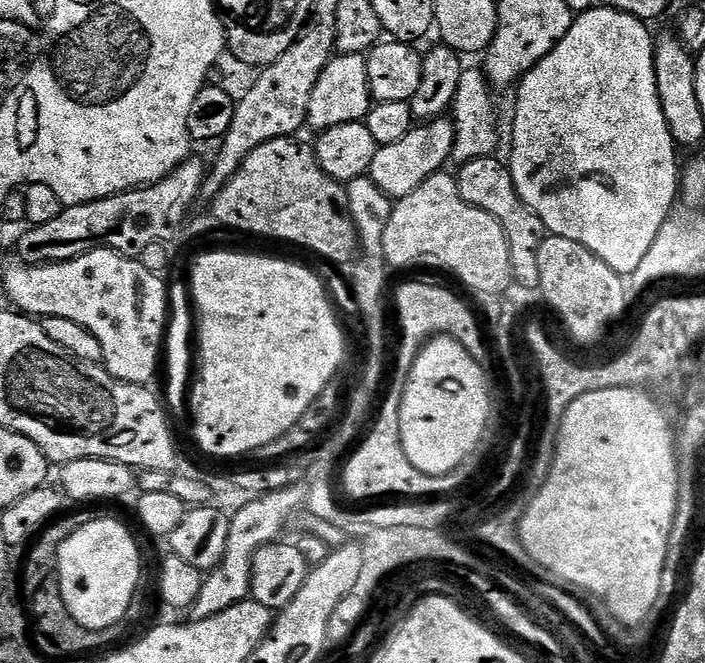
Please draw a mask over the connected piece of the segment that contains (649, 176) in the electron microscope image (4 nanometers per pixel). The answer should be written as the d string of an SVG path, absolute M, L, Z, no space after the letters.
M593 6L585 12L579 13L573 19L570 30L556 43L556 49L546 58L542 58L528 72L525 72L519 81L518 89L520 93L516 96L516 117L512 120L512 160L510 167L514 186L518 194L542 218L545 229L553 236L570 238L586 250L590 250L606 266L610 266L614 271L621 274L639 273L640 265L643 264L650 246L654 246L654 238L658 238L658 230L667 222L669 216L673 215L676 204L676 196L682 192L682 164L676 161L676 151L678 145L676 139L672 137L670 126L666 122L664 108L660 104L658 94L658 82L656 81L656 45L654 35L647 23L639 20L637 16L631 16L628 12L623 12L617 8L605 8L603 6Z

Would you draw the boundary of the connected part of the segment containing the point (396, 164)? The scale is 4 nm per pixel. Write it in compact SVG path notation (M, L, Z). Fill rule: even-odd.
M437 118L427 122L417 123L402 138L393 144L381 144L374 154L374 162L368 167L367 175L393 201L406 198L422 186L430 177L445 167L444 163L452 160L452 147L456 137L456 125L451 119Z

